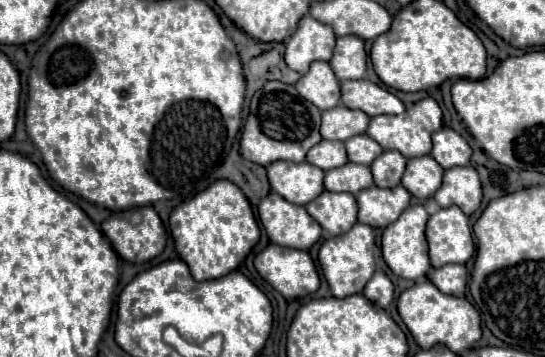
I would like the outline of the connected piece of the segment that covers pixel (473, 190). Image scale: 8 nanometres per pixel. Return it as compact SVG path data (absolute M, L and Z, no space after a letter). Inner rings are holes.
M472 166L450 168L444 172L444 182L434 194L440 208L458 206L466 216L474 214L482 202L482 184Z

